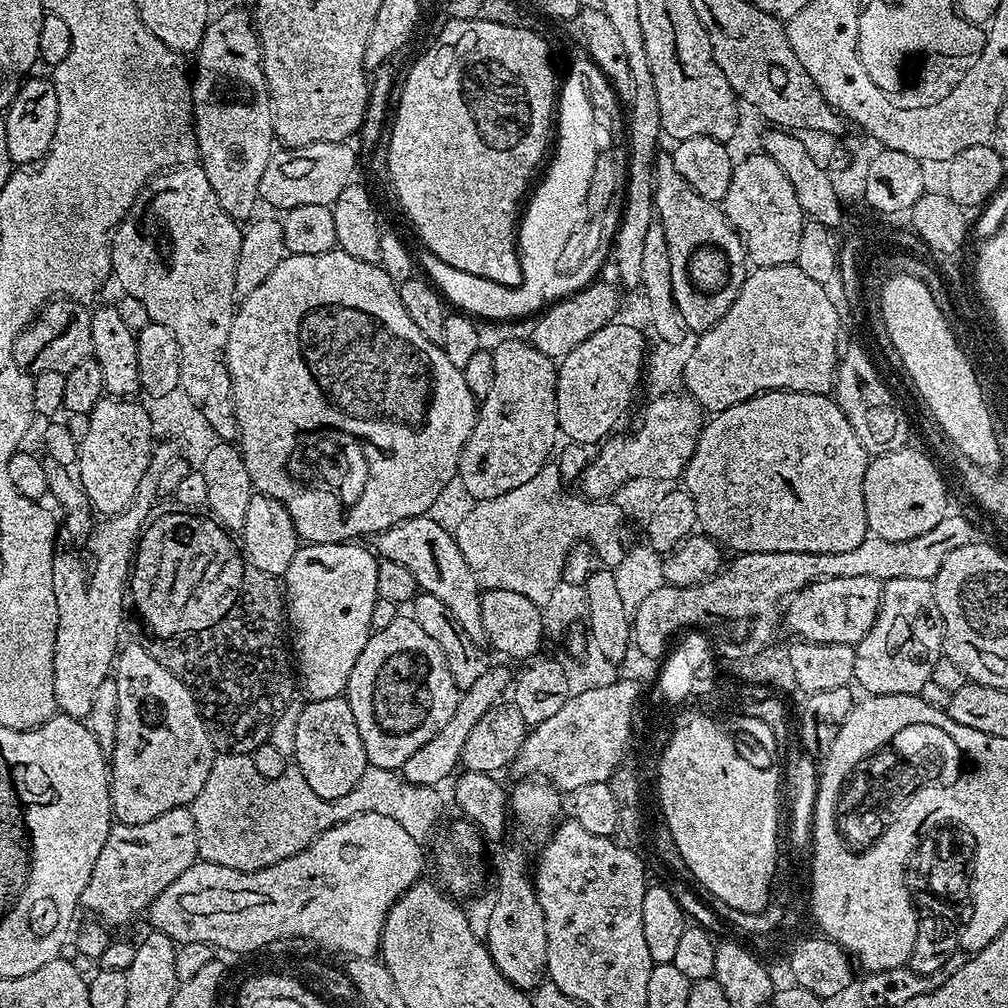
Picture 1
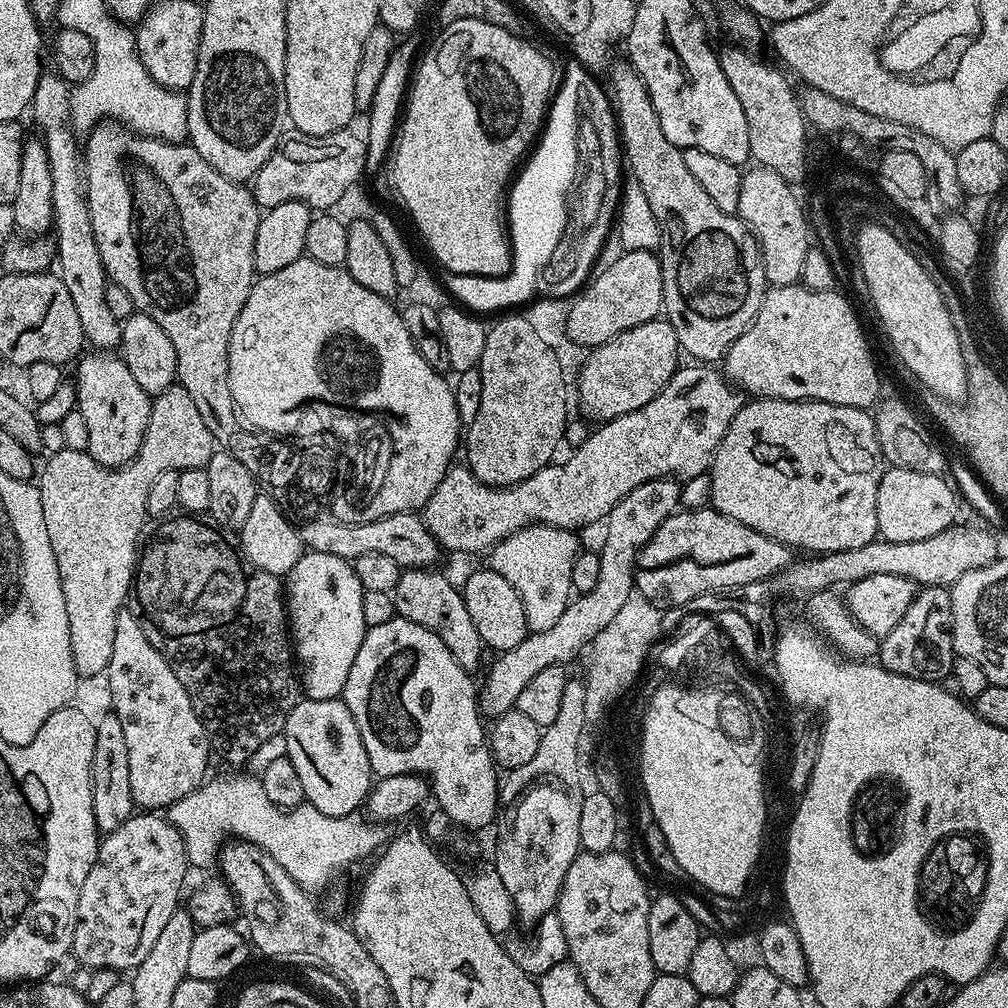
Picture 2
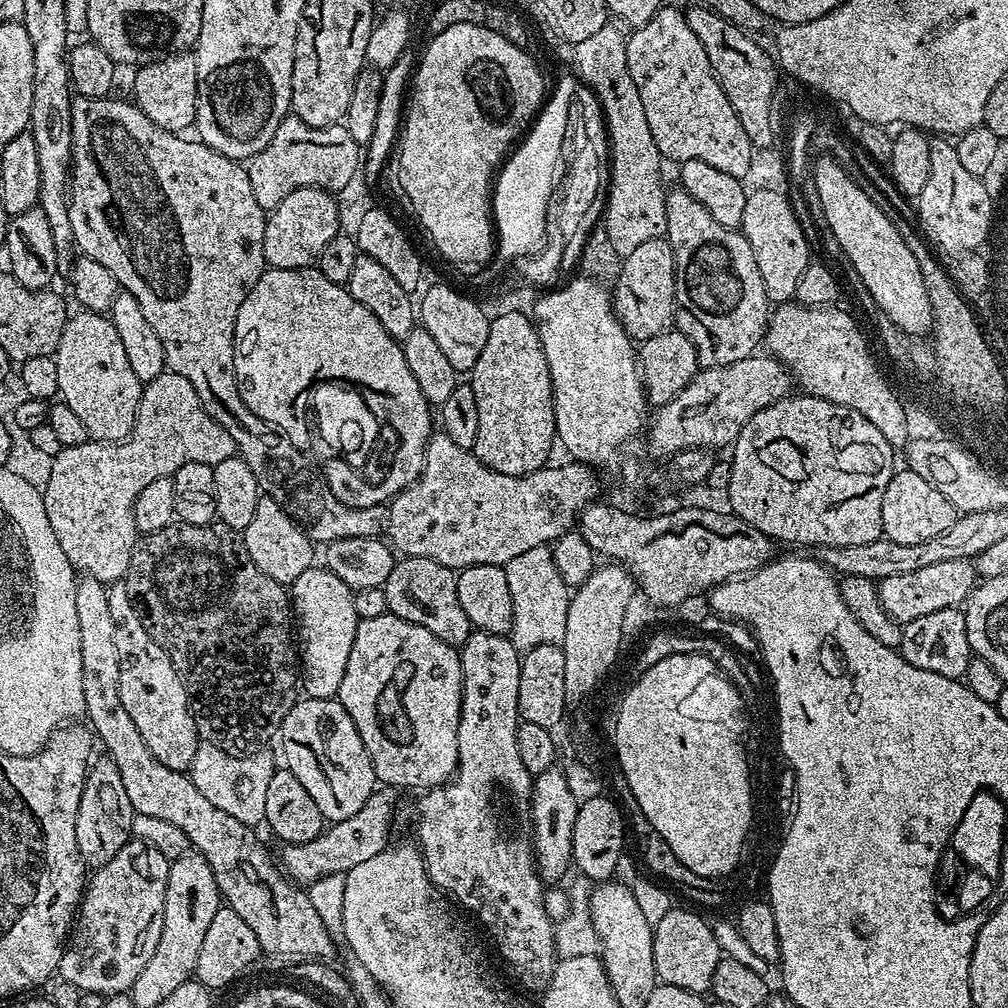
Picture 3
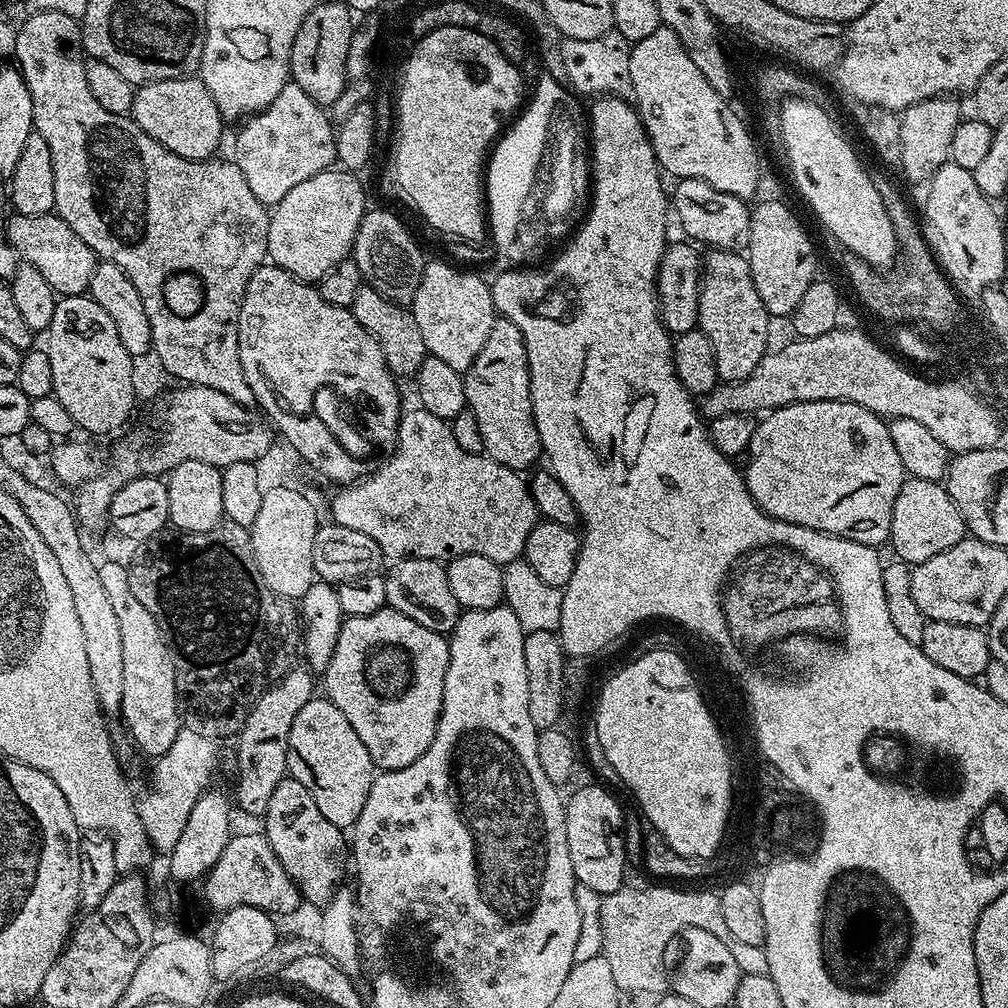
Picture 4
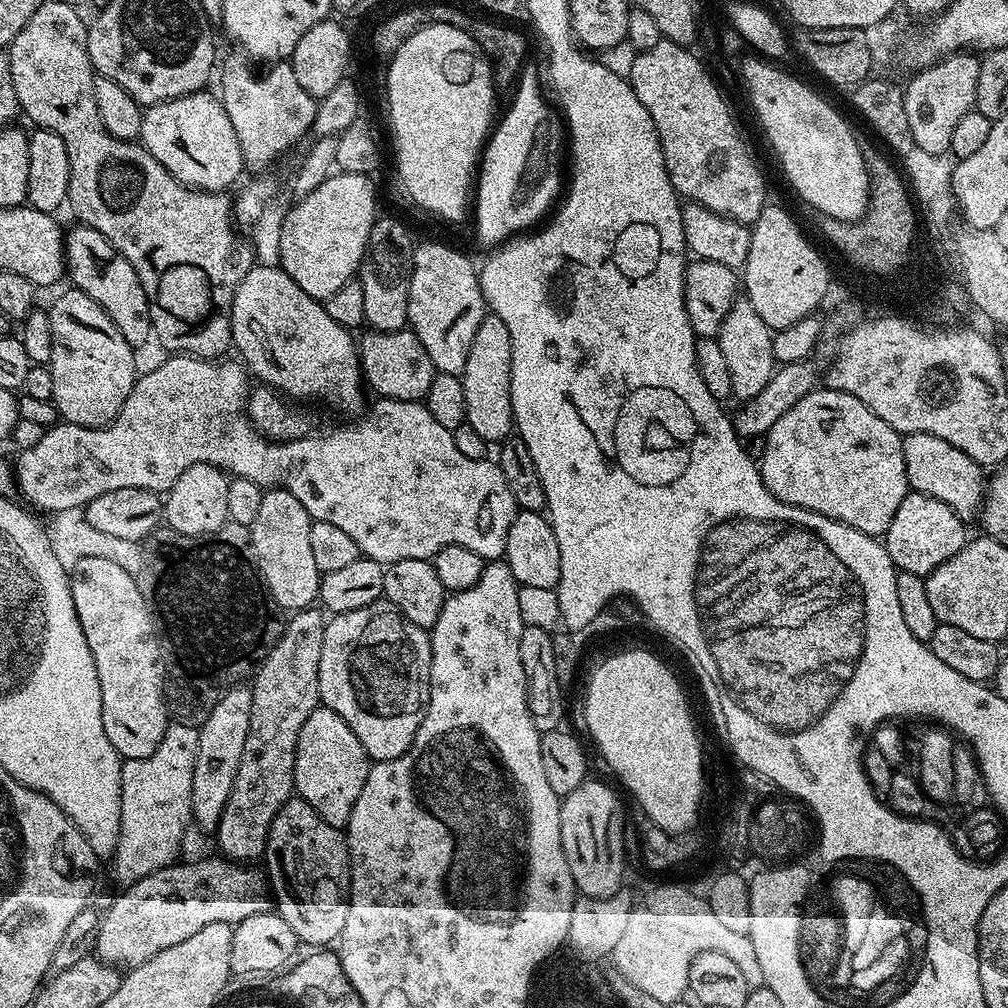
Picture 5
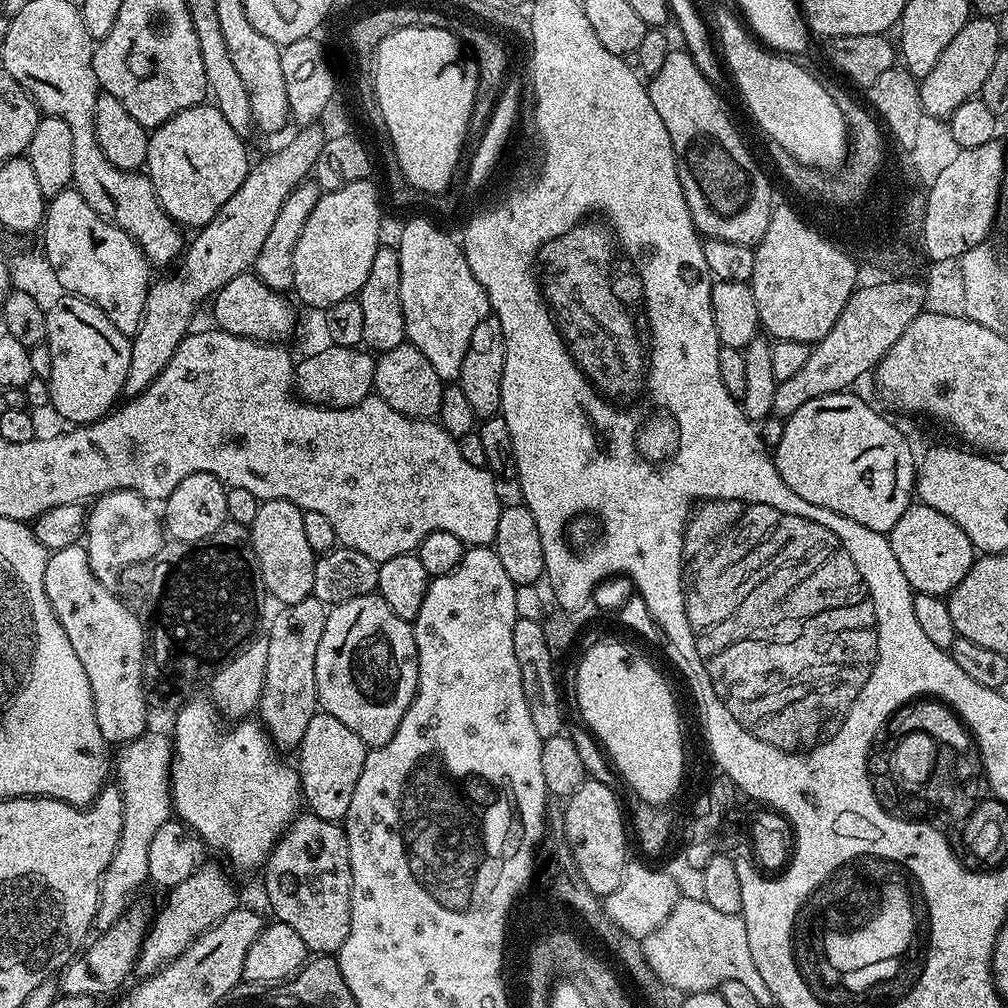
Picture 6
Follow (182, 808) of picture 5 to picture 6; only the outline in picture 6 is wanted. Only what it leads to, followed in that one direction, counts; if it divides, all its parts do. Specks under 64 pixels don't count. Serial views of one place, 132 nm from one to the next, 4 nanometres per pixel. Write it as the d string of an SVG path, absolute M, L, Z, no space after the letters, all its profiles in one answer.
M144 732L139 738L121 745L114 760L114 774L122 794L123 824L119 846L110 866L100 879L99 910L95 914L93 929L105 932L114 926L124 914L126 896L148 877L148 850L159 828L172 816L171 763L172 742L167 733Z

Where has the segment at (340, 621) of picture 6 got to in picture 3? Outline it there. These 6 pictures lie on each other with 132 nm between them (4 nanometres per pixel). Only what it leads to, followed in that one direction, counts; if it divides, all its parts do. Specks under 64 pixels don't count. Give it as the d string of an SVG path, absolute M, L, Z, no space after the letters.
M385 614L378 618L366 618L360 621L354 634L354 646L350 646L350 659L346 662L346 674L342 674L342 686L338 693L341 706L350 714L366 750L370 754L370 762L374 766L374 774L381 785L403 790L403 788L420 788L427 790L445 784L456 774L458 762L458 722L462 710L462 666L460 665L460 653L455 647L442 638L434 638L426 626L414 626L414 622L406 622L406 618L398 618L391 614Z

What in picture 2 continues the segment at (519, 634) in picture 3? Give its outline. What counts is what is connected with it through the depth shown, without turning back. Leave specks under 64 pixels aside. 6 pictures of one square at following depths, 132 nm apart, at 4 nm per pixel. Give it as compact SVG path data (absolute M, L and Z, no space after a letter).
M527 524L517 532L511 532L502 542L498 542L490 550L490 566L514 590L518 590L518 598L522 598L522 606L526 610L526 622L529 632L550 630L558 618L562 618L562 610L570 603L573 595L572 571L574 558L582 550L582 544L571 528L555 528L549 524Z

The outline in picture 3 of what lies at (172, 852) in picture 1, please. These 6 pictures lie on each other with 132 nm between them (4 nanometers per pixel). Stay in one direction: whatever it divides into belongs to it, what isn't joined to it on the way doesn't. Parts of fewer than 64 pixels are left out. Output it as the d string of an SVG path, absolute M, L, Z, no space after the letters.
M130 838L126 846L106 862L106 866L91 873L74 920L74 931L60 959L59 979L76 988L77 993L93 992L103 997L131 989L138 974L142 974L142 966L150 962L150 954L154 954L158 938L162 938L162 910L166 902L169 863L162 850L154 850L154 846Z

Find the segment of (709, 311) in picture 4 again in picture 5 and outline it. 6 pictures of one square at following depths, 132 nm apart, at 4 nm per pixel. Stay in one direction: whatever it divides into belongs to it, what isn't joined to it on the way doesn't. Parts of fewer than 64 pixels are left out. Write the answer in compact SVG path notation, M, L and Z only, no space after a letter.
M747 298L737 299L736 305L726 314L726 322L722 322L718 337L722 346L722 354L726 354L726 363L730 369L730 386L732 396L740 402L752 400L762 390L775 374L778 361L772 353L773 329L758 318L758 310L750 306Z

